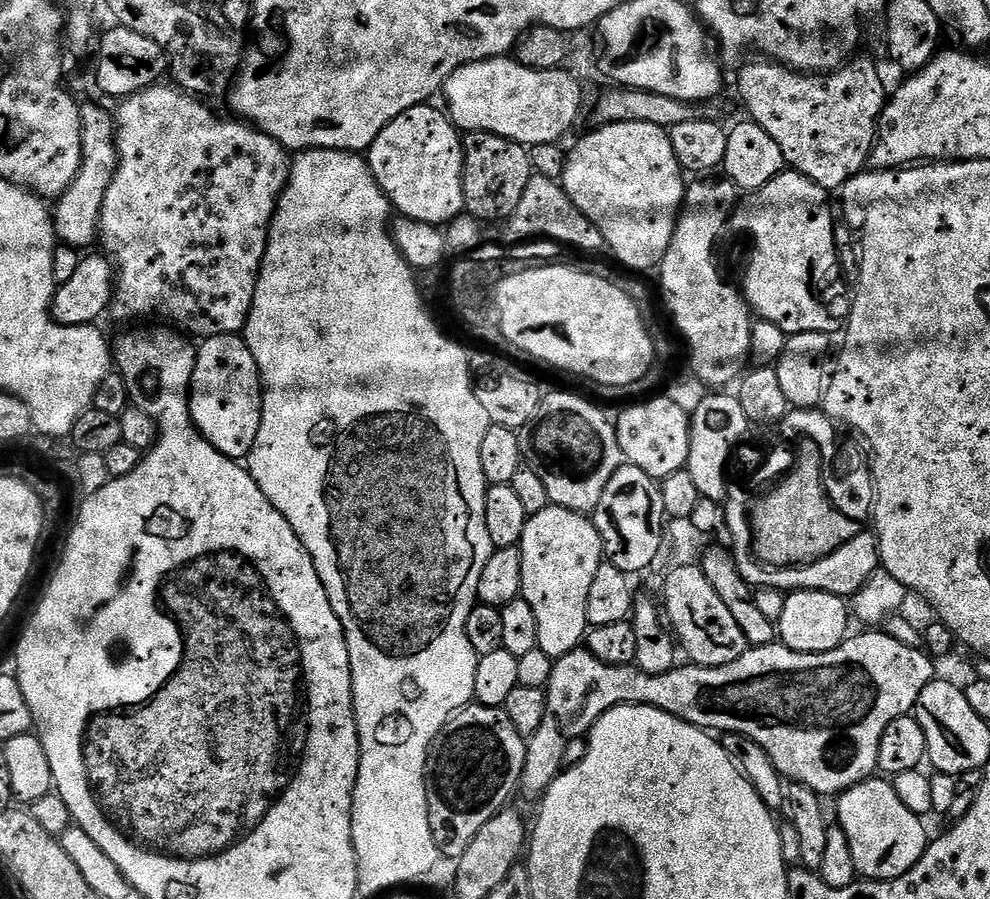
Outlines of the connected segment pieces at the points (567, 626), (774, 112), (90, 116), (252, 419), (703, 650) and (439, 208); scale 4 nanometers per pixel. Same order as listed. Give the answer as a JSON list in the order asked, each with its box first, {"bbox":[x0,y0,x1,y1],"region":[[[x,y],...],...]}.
[{"bbox":[518,506,605,658],"region":[[[549,506],[542,514],[527,517],[525,532],[518,545],[522,554],[521,597],[530,602],[534,618],[538,618],[538,648],[553,658],[570,654],[581,647],[590,627],[586,618],[586,601],[590,599],[590,586],[598,566],[605,563],[604,543],[598,534],[595,523],[583,512],[571,512],[565,508]]]},{"bbox":[736,54,886,190],"region":[[[856,54],[843,66],[823,74],[797,72],[767,58],[757,59],[757,64],[748,64],[736,80],[740,100],[749,112],[751,123],[762,126],[782,150],[785,165],[793,172],[800,172],[810,182],[825,190],[843,189],[844,183],[869,167],[880,115],[886,103],[884,80],[876,64],[868,56]]]},{"bbox":[53,103,117,250],"region":[[[83,103],[80,107],[80,125],[82,126],[82,152],[78,174],[74,182],[57,197],[53,209],[53,224],[57,239],[77,250],[97,241],[102,202],[105,201],[106,189],[113,180],[117,168],[117,150],[115,137],[115,117],[98,104]]]},{"bbox":[190,335,264,462],"region":[[[239,335],[210,336],[199,345],[196,354],[196,365],[192,375],[190,389],[190,419],[196,425],[201,436],[205,436],[224,456],[237,462],[247,461],[250,450],[254,446],[254,438],[258,438],[258,426],[262,422],[262,406],[264,394],[260,387],[260,371],[254,362],[254,354],[246,346]]]},{"bbox":[662,563,750,668],"region":[[[693,563],[690,565],[682,566],[681,568],[672,568],[669,573],[669,576],[664,580],[664,604],[662,600],[662,608],[663,611],[669,616],[671,631],[674,633],[675,639],[678,641],[683,655],[685,652],[685,654],[688,655],[690,659],[692,659],[689,661],[691,661],[693,665],[702,668],[721,668],[722,666],[726,666],[726,662],[734,662],[738,658],[742,658],[742,654],[747,652],[750,647],[746,642],[746,634],[742,634],[741,628],[738,627],[738,622],[734,622],[734,617],[730,615],[730,609],[728,609],[726,606],[726,602],[722,602],[722,598],[718,598],[718,594],[714,594],[714,586],[710,586],[710,582],[706,582],[706,574],[702,571],[702,569]]]},{"bbox":[366,104,465,226],"region":[[[432,104],[420,105],[418,107],[411,107],[410,110],[406,110],[405,114],[400,114],[398,118],[388,123],[382,130],[382,134],[375,139],[370,148],[367,149],[366,159],[368,167],[375,176],[375,180],[378,182],[380,189],[387,195],[389,203],[392,204],[393,209],[401,216],[414,220],[418,220],[424,223],[430,223],[434,226],[446,226],[449,221],[460,216],[465,211],[465,198],[464,198],[464,143],[463,137],[459,132],[459,129],[447,116],[447,113],[443,109],[436,109]]]}]

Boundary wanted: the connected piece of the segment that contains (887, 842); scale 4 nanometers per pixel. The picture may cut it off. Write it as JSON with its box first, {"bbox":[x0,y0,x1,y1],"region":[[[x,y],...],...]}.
{"bbox":[835,778,930,880],"region":[[[884,778],[876,779],[866,779],[840,793],[835,801],[836,816],[846,834],[857,873],[866,880],[893,880],[906,874],[922,858],[930,835],[924,829],[925,821],[902,806],[891,783]]]}

